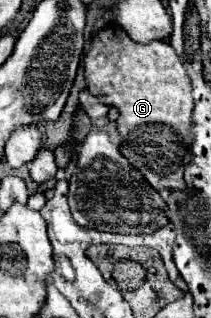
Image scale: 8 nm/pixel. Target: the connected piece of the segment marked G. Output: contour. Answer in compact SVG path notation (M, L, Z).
M108 24L104 30L100 30L90 44L90 52L84 58L84 74L88 82L88 90L92 94L102 94L104 102L110 106L116 106L120 110L120 118L116 120L118 132L122 136L122 154L128 158L128 162L142 172L142 176L154 186L154 188L184 188L182 172L186 162L190 162L190 110L192 110L192 98L190 98L190 80L186 78L186 70L180 62L180 58L174 54L174 48L166 42L150 42L150 44L138 44L130 40L130 36L120 30L116 24Z

